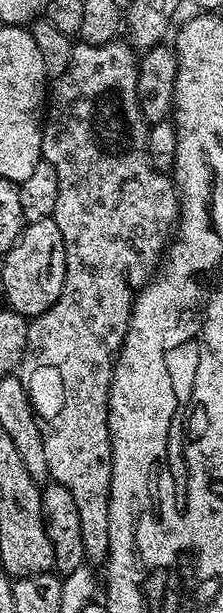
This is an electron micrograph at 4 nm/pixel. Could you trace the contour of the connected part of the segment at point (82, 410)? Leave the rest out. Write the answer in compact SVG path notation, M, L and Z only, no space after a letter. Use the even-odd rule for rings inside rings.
M113 41L106 45L90 45L89 43L77 42L72 48L72 56L70 57L70 65L66 69L66 73L62 73L62 77L58 77L51 84L50 90L46 95L46 114L44 116L44 136L42 137L42 149L40 154L43 162L51 163L54 173L58 177L58 201L54 205L54 213L52 219L58 225L58 229L62 233L62 241L64 242L64 248L66 249L66 281L62 285L62 293L58 293L58 301L54 301L54 305L50 305L50 309L46 309L46 313L35 316L29 322L28 336L26 337L26 350L24 350L24 360L20 362L18 368L18 374L21 379L24 380L28 388L28 396L32 402L32 408L36 414L36 420L38 420L38 429L42 433L42 449L46 449L46 465L48 466L48 474L51 482L63 485L65 489L69 490L71 496L74 497L74 505L78 505L78 517L82 524L82 549L84 550L84 558L89 564L97 565L96 563L103 564L108 557L108 550L110 549L110 485L112 484L112 442L110 441L110 429L108 428L108 398L110 397L110 391L112 389L112 370L116 368L116 357L120 350L120 347L124 343L124 338L128 332L128 322L132 316L132 302L136 300L137 289L144 286L149 279L153 278L157 274L158 268L162 263L162 256L165 254L166 248L169 246L170 240L173 238L174 228L177 226L180 218L180 193L176 190L176 184L171 174L159 171L154 164L152 164L152 158L148 152L148 128L150 126L147 119L144 118L142 109L140 108L140 102L138 101L138 73L140 68L138 66L138 55L134 50L131 43L127 41Z

